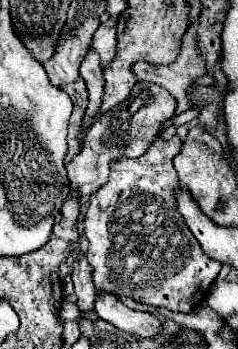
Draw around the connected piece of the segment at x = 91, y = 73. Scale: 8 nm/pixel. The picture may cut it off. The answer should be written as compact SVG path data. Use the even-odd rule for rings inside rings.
M90 49L90 53L84 57L82 65L80 65L80 77L86 83L88 89L88 107L86 113L82 117L82 125L80 131L76 135L76 139L82 143L84 133L88 131L88 125L94 121L94 117L98 115L98 109L102 105L102 95L104 95L104 77L102 77L102 63L98 53L94 53L94 49Z

